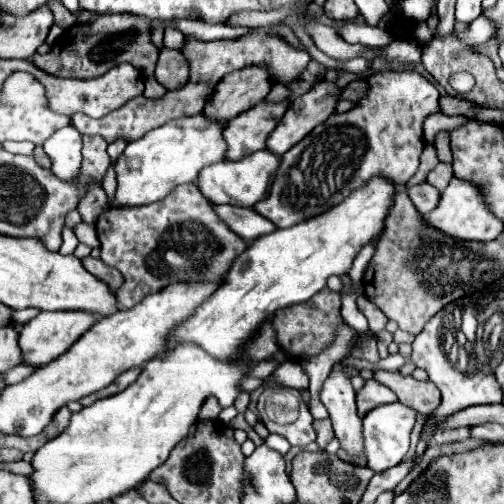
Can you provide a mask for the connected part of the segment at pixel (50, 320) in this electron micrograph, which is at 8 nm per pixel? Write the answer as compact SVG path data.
M40 312L20 332L20 348L22 348L24 364L44 366L56 360L56 356L64 354L84 332L88 332L88 326L100 322L102 318L104 316L84 316L84 312Z

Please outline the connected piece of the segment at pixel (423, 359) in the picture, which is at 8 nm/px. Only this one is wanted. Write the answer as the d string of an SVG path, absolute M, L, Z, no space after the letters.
M446 306L444 310L440 310L426 326L424 330L414 338L412 342L412 354L408 358L404 358L402 354L390 354L386 360L382 362L370 362L366 360L358 360L351 356L345 358L342 361L342 365L357 370L369 369L375 370L387 370L397 371L402 364L414 364L416 368L422 368L430 382L434 382L438 386L438 390L442 392L442 404L438 406L438 410L432 414L436 420L438 418L446 418L458 410L464 410L468 406L474 406L474 404L500 404L502 402L502 392L500 392L500 384L496 382L494 378L494 366L488 362L488 360L482 360L480 366L468 366L466 370L460 370L456 362L452 362L448 358L448 348L450 348L450 342L446 342L446 334L456 334L458 328L450 328L450 310L452 306Z

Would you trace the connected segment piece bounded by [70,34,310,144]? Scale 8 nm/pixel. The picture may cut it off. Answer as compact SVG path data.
M250 34L250 36L242 36L238 40L212 40L212 42L200 42L194 38L186 38L186 46L184 46L182 54L190 62L190 78L182 88L168 90L164 96L154 98L154 100L146 98L146 96L136 96L128 104L118 108L116 112L110 112L108 116L102 116L98 120L76 114L70 118L72 126L76 126L76 130L80 130L82 134L102 136L108 144L112 144L118 138L132 142L170 120L200 114L204 104L208 102L214 86L220 82L220 78L224 74L228 74L232 70L240 70L240 68L246 68L252 64L266 64L274 72L276 80L288 84L294 78L298 78L298 74L310 62L308 52L296 50L296 48L284 44L278 36L268 36L268 34Z

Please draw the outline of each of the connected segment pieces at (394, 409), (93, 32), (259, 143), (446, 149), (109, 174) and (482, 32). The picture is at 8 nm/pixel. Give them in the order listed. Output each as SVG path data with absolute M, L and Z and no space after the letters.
M384 404L380 408L374 408L362 418L362 436L364 436L364 452L368 458L368 468L374 472L388 470L392 466L398 466L402 458L408 452L410 446L410 432L416 422L416 412L412 408L404 408L404 404Z
M134 14L104 16L94 24L76 24L54 42L48 54L34 54L32 62L58 78L96 78L122 62L130 62L142 74L152 76L158 60L158 48L150 44L148 28L150 20Z
M266 100L228 120L224 126L224 140L228 142L226 160L240 160L258 150L264 150L268 134L276 128L288 106L288 100Z
M440 132L440 134L436 134L436 142L434 142L434 146L438 148L438 154L442 154L442 162L448 162L450 164L450 138L448 138L448 134L446 132Z
M111 163L110 167L108 168L103 178L101 186L108 197L108 204L110 204L114 199L114 195L117 187L117 179L114 170L114 163Z
M482 14L478 16L476 22L470 24L470 30L464 32L464 34L456 34L462 42L466 42L468 46L474 46L474 44L482 44L486 40L490 40L494 36L494 28L492 28L492 20L484 18Z

